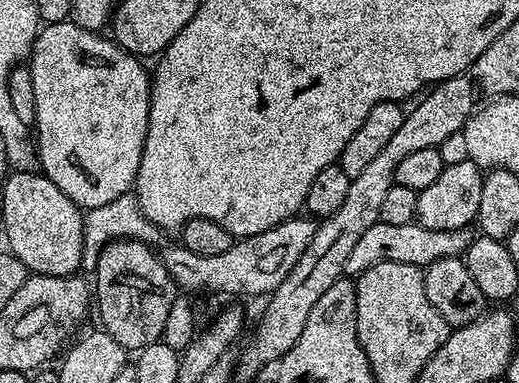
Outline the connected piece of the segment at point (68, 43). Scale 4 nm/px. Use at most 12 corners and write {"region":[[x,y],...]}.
{"region":[[43,24],[28,68],[41,172],[83,210],[131,192],[151,74]]}

